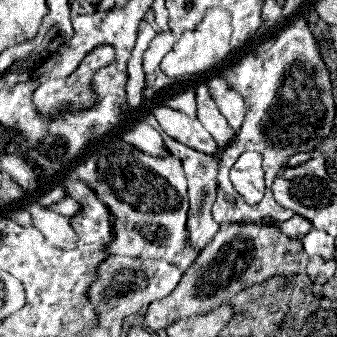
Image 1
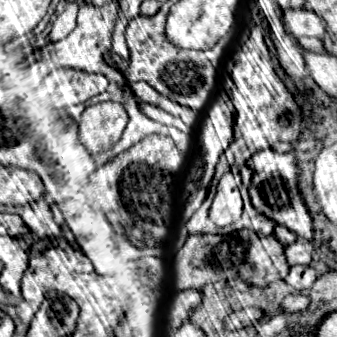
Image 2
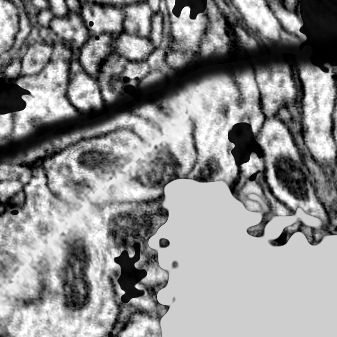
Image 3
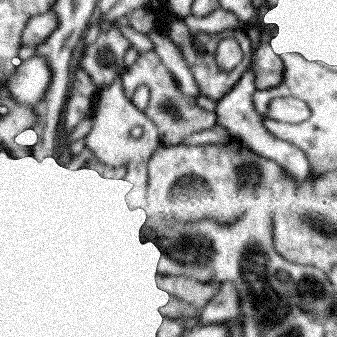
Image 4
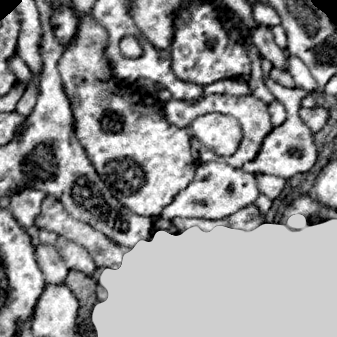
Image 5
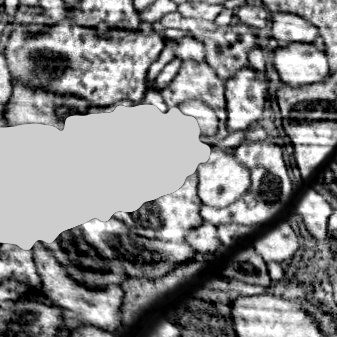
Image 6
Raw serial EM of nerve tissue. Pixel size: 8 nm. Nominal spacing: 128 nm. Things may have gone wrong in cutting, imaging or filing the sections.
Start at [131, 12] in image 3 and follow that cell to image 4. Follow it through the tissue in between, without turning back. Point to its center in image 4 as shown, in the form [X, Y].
[206, 2]

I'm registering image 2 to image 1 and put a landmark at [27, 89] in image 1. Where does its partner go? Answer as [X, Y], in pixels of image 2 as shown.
[42, 73]

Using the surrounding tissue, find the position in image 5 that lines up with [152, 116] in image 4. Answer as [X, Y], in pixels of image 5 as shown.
[223, 155]

